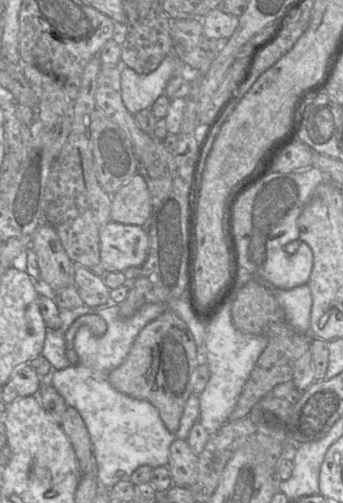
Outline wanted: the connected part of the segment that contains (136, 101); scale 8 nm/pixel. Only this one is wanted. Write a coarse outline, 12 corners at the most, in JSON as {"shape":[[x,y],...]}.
{"shape":[[168,54],[149,74],[121,60],[121,96],[131,114],[150,109],[179,69]]}

